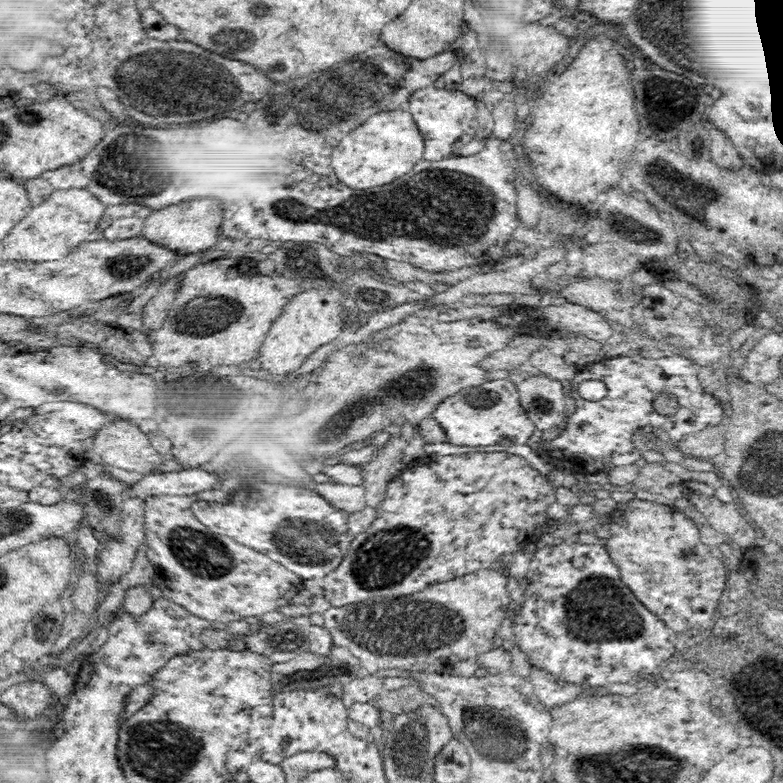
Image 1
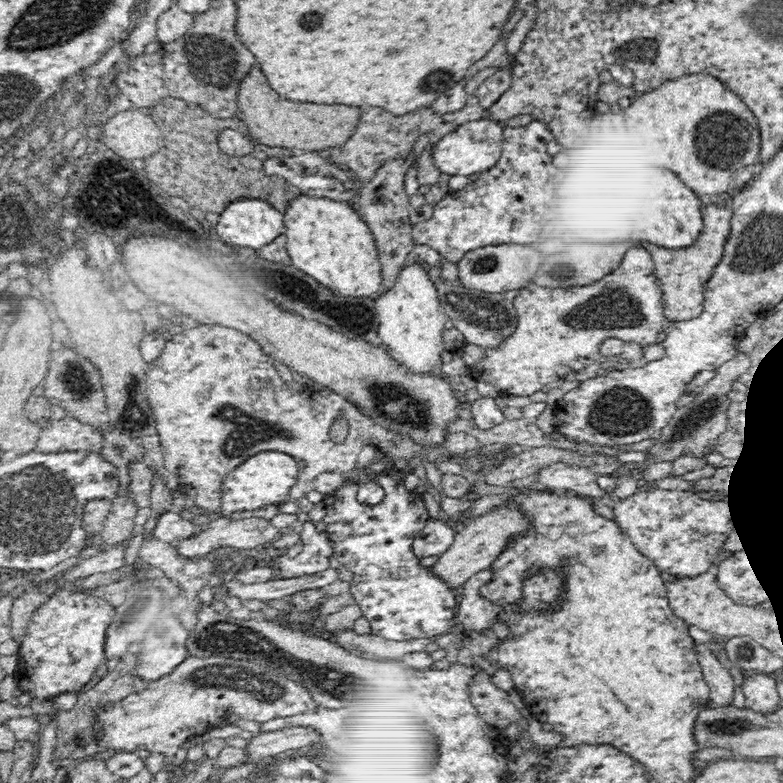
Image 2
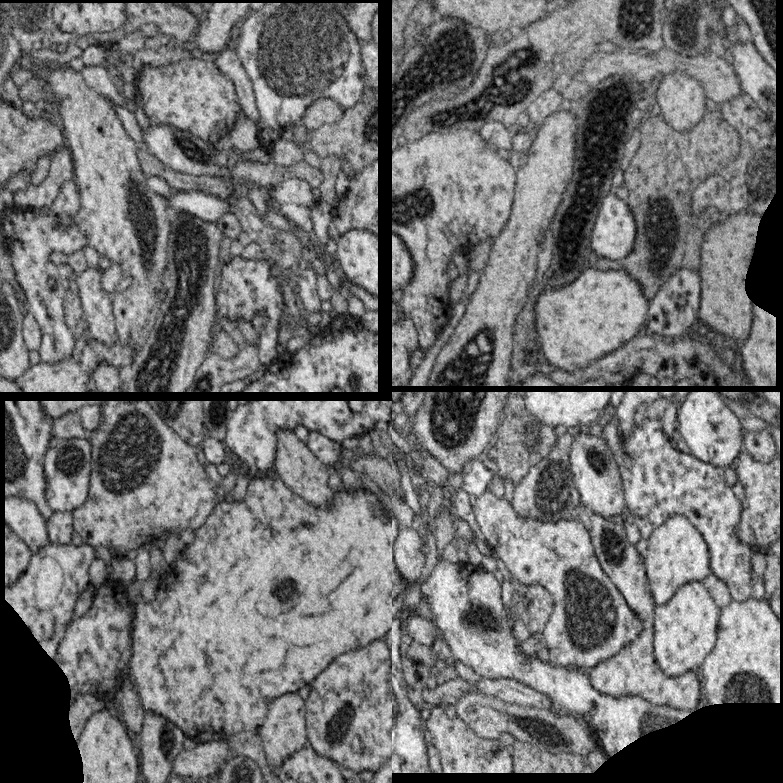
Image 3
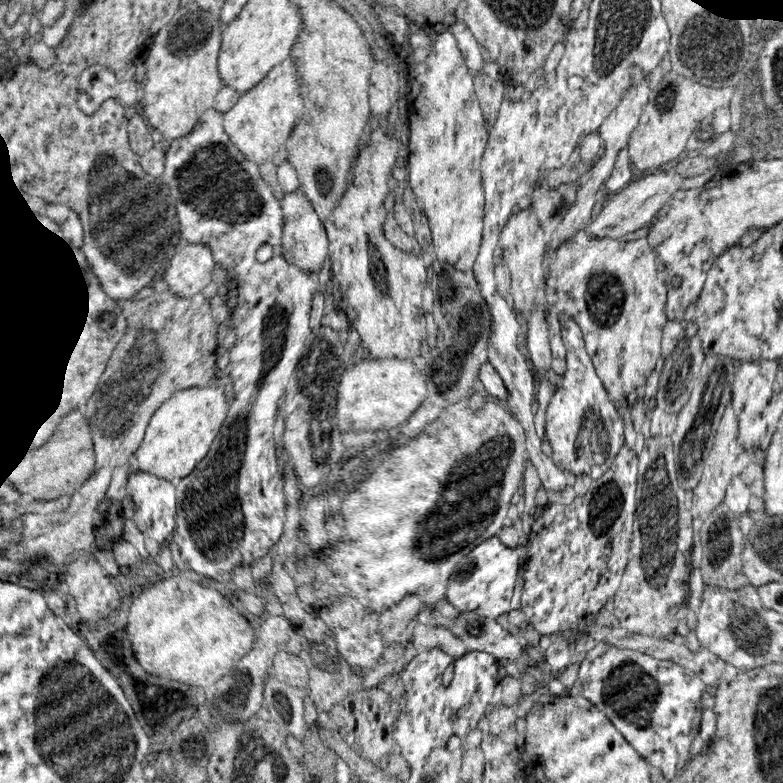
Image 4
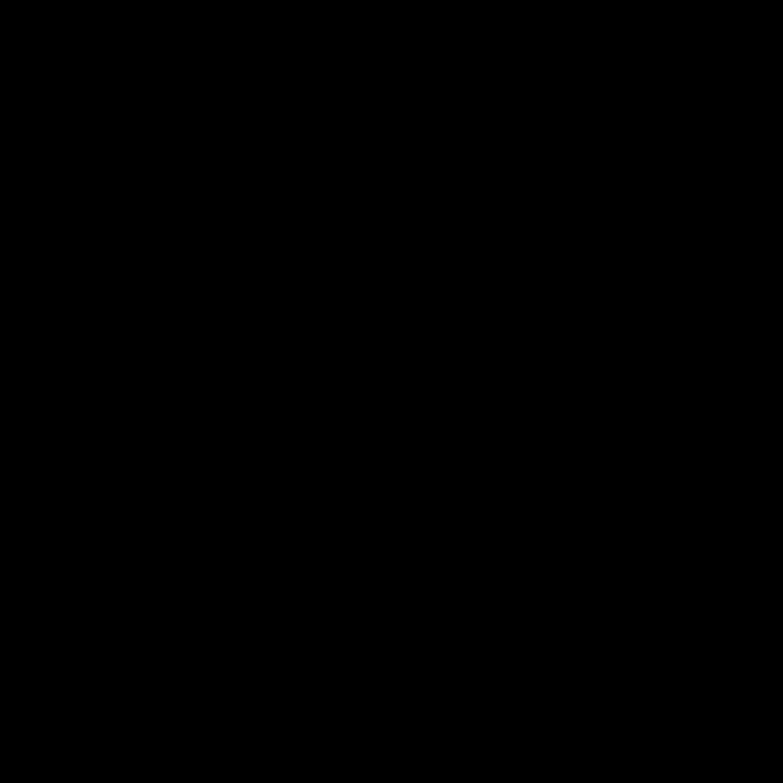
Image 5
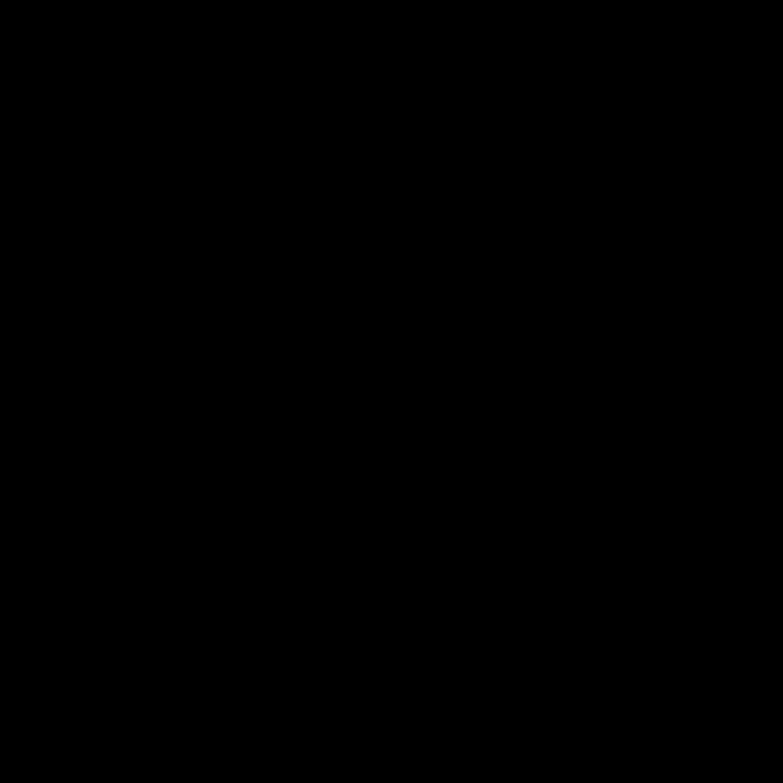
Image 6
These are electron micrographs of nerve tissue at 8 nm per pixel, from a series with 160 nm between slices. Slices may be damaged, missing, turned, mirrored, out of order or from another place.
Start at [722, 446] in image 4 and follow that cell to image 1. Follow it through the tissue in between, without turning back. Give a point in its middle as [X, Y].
[362, 690]

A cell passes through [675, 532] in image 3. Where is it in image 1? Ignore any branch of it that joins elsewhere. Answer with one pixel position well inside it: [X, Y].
[52, 230]

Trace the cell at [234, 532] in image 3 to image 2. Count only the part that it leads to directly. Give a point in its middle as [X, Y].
[615, 667]

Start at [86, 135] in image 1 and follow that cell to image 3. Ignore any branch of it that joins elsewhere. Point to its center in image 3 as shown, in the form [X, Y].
[750, 680]

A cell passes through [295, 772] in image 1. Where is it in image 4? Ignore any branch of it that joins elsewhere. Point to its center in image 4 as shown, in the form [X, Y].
[776, 497]

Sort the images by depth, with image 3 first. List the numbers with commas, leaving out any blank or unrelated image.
3, 2, 4, 1

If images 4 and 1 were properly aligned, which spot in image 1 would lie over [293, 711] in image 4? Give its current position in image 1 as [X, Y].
[662, 247]

